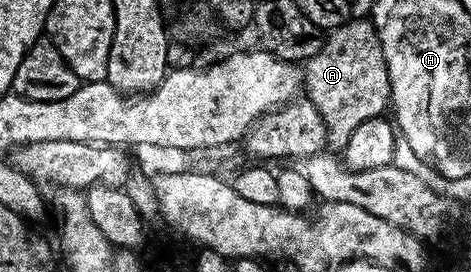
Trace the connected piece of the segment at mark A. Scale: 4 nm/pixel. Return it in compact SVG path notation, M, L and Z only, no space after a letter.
M354 17L342 27L331 30L326 36L323 47L305 62L302 72L304 74L303 90L307 100L318 107L318 113L326 123L326 135L328 136L328 149L343 151L346 143L350 143L350 135L354 135L366 119L374 119L381 116L389 108L392 99L392 84L386 67L385 55L382 52L381 40L378 39L376 27L367 18Z

